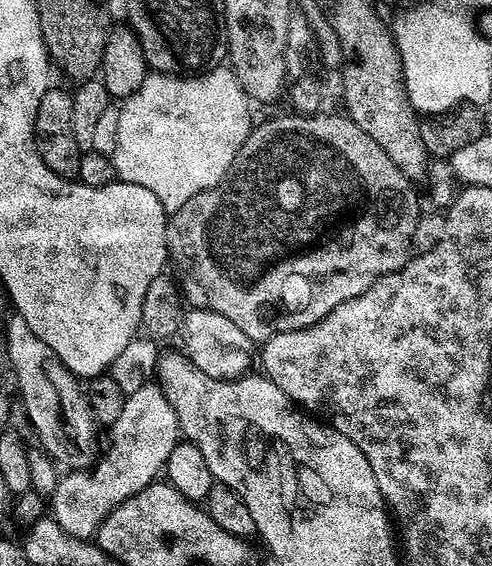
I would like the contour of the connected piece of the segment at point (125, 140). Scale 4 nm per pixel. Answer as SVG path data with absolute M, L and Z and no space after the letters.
M218 65L208 72L194 76L173 76L150 73L147 78L144 79L142 85L139 86L139 89L128 99L123 100L121 104L118 119L118 145L115 146L115 153L110 157L110 163L113 163L117 170L117 175L115 176L123 183L142 185L143 188L149 189L150 192L154 193L154 195L162 201L165 211L169 213L177 211L190 197L194 197L206 189L213 188L214 185L220 183L224 178L227 178L227 173L232 167L233 161L236 160L237 153L239 153L242 145L246 141L246 137L254 126L254 118L252 119L250 106L252 105L248 96L240 87L240 83L237 82L231 68L226 65Z

